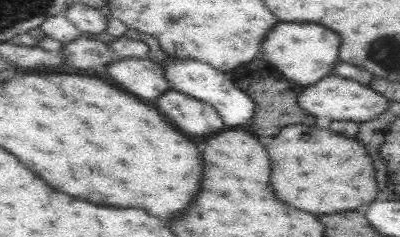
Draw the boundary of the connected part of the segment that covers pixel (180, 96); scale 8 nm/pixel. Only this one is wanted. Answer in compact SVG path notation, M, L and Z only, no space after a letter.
M167 89L155 100L157 112L161 112L177 130L187 134L217 134L217 130L225 130L219 113L207 103L192 96Z

